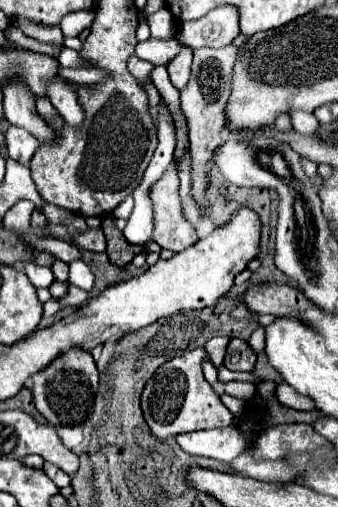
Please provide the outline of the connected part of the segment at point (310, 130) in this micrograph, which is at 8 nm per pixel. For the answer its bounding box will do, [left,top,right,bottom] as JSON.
[290,111,319,137]

